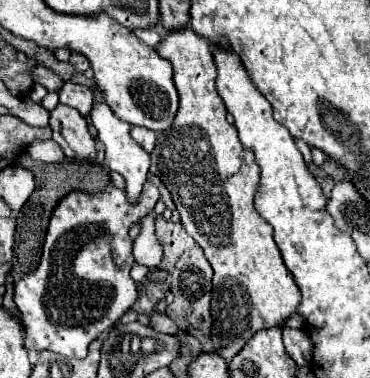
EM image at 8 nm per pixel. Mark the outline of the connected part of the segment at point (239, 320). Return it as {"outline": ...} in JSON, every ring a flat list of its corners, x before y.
{"outline":[[180,30,180,34,164,34,158,54,172,62,174,68,174,84,180,96,180,106,174,116,174,122,168,130,158,134,156,148,152,150,152,166,150,172,156,174,164,186,170,190,176,210,180,212,180,222,186,232,196,240,196,244,204,250,208,262,214,268,214,290,212,290,212,330,210,338,214,350,230,362,244,344,252,338,252,334,260,328,280,326,290,314,296,312,300,304,300,292,292,282,288,270,284,270,284,262,280,262,280,252,276,250,276,242,272,238,272,226,264,222,254,206,252,194,256,192,256,182,260,180,260,168,256,166,254,154,246,148,236,134,236,128,228,122,226,106,216,92,216,64,212,50,204,38,196,38,196,34,188,30]]}

